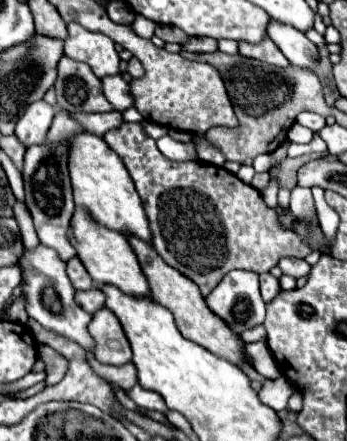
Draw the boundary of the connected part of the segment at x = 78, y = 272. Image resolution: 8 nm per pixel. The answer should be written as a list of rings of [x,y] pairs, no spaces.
[[[77,256],[67,262],[67,274],[69,274],[69,280],[73,282],[75,290],[89,290],[89,288],[93,288],[93,280],[89,278],[85,266],[81,266],[81,260]]]

